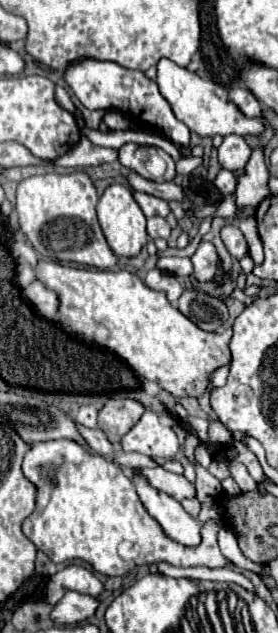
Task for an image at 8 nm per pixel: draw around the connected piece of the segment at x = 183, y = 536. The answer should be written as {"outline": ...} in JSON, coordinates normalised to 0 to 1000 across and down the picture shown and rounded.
{"outline":[[[478,741],[478,763],[493,769],[493,782],[507,795],[522,798],[529,810],[586,833],[586,839],[651,861],[709,861],[723,855],[716,836],[723,826],[745,820],[788,820],[788,795],[730,795],[716,814],[705,818],[665,810],[644,791],[622,791],[601,779],[579,779],[572,773],[550,773],[493,741]]]}

